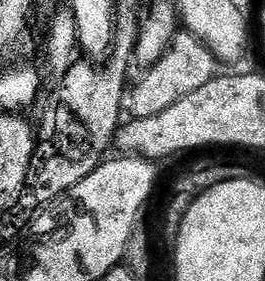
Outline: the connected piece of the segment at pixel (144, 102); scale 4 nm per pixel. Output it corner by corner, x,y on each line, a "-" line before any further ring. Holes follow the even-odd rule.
176,32
171,40
171,46
157,59
155,65
146,70
147,73
130,90
125,101
126,112
134,119
149,119
153,115
161,115
161,111
169,111
173,103
181,103
185,95
193,95
205,83
209,83
217,75
217,62
213,51
201,39
189,32
-
132,92
132,93
131,93

